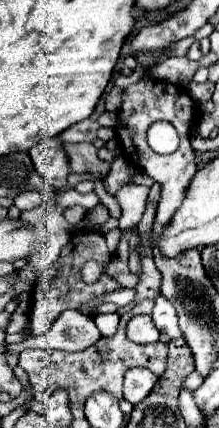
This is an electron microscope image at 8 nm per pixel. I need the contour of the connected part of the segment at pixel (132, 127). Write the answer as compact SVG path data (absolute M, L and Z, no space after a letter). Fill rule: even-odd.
M139 80L137 84L129 86L123 92L123 108L119 112L121 124L117 124L117 134L119 134L119 140L121 140L121 146L123 146L123 154L133 166L141 168L155 182L163 184L161 200L159 200L157 216L155 216L155 224L153 224L153 234L161 234L161 230L165 230L165 226L169 224L169 218L173 218L177 206L181 206L181 202L185 198L185 190L189 188L189 182L193 180L193 174L197 172L195 152L191 148L191 124L195 122L195 116L197 116L197 104L191 100L191 96L181 86L175 86L175 84L169 84L169 82ZM157 120L171 122L181 136L181 146L169 156L155 154L149 148L147 138L145 138L149 126Z

